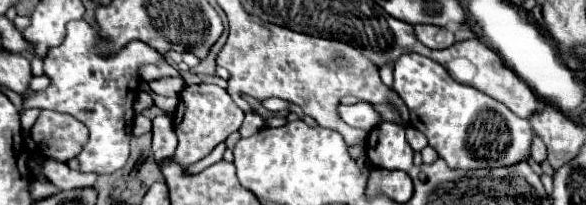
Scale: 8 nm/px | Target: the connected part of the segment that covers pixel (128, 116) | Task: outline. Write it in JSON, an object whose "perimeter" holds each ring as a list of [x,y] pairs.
{"perimeter":[[[71,21],[67,23],[67,35],[61,47],[53,47],[49,55],[43,61],[45,75],[51,79],[51,85],[45,91],[39,93],[29,93],[23,97],[23,109],[51,109],[59,113],[73,115],[79,119],[87,129],[89,129],[89,141],[79,153],[79,171],[81,173],[97,173],[97,175],[107,175],[117,169],[121,169],[127,163],[129,157],[129,141],[133,137],[133,101],[139,91],[139,65],[141,63],[157,63],[161,57],[157,57],[157,51],[151,51],[151,47],[145,47],[145,43],[133,41],[129,47],[123,47],[117,55],[109,59],[101,59],[93,51],[93,43],[97,43],[97,29],[87,25],[85,21]]]}

